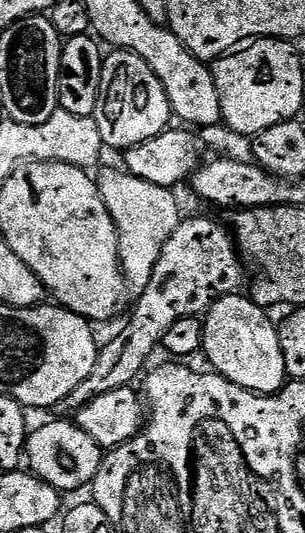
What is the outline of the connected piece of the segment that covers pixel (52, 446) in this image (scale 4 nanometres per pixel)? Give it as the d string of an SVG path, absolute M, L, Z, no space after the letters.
M72 420L53 421L50 425L41 425L27 437L27 465L36 476L55 487L62 494L68 495L76 489L92 486L97 472L101 469L103 450L82 429L77 428Z

